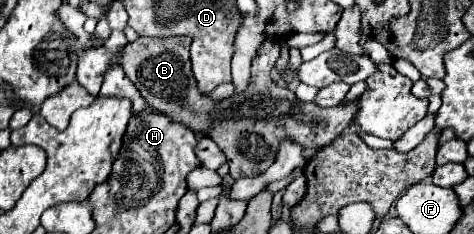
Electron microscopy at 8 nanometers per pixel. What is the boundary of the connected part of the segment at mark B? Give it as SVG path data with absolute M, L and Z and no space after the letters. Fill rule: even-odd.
M140 37L138 41L124 47L120 61L126 77L136 85L140 95L156 113L170 115L174 123L182 123L198 137L212 137L222 153L228 157L232 179L240 179L264 173L274 163L280 141L288 139L288 131L292 131L292 139L298 141L302 147L326 147L346 127L350 127L356 113L356 103L324 109L314 103L302 103L290 89L280 89L278 85L274 85L270 79L270 71L276 65L278 57L280 45L276 39L268 39L268 43L262 43L254 59L252 79L246 91L234 93L222 101L214 101L208 93L200 93L200 89L196 87L190 65L188 37Z

